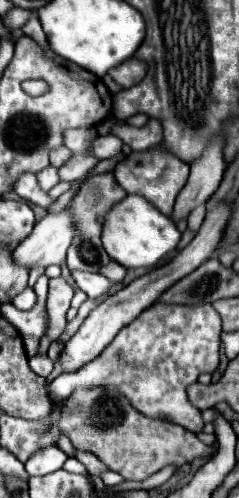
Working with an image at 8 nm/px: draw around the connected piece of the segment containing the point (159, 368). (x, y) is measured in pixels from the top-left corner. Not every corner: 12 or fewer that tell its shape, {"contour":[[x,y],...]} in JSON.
{"contour":[[154,304],[48,390],[112,386],[198,434],[186,388],[218,368],[212,304]]}

